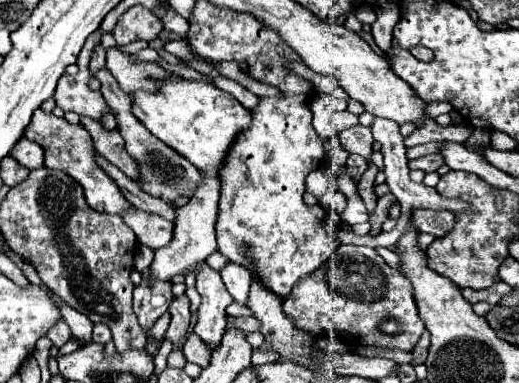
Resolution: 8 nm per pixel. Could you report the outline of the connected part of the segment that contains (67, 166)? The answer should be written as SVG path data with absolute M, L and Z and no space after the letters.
M36 109L28 129L24 131L24 137L30 139L30 141L40 143L44 147L44 165L48 169L64 171L64 173L68 173L72 179L76 179L82 185L86 203L92 209L102 211L102 213L110 213L110 215L124 215L124 213L128 213L132 209L132 203L124 197L124 193L120 191L118 183L98 165L92 137L80 123L72 125L64 117L60 119L60 117L52 115L52 113L48 115L48 113Z

